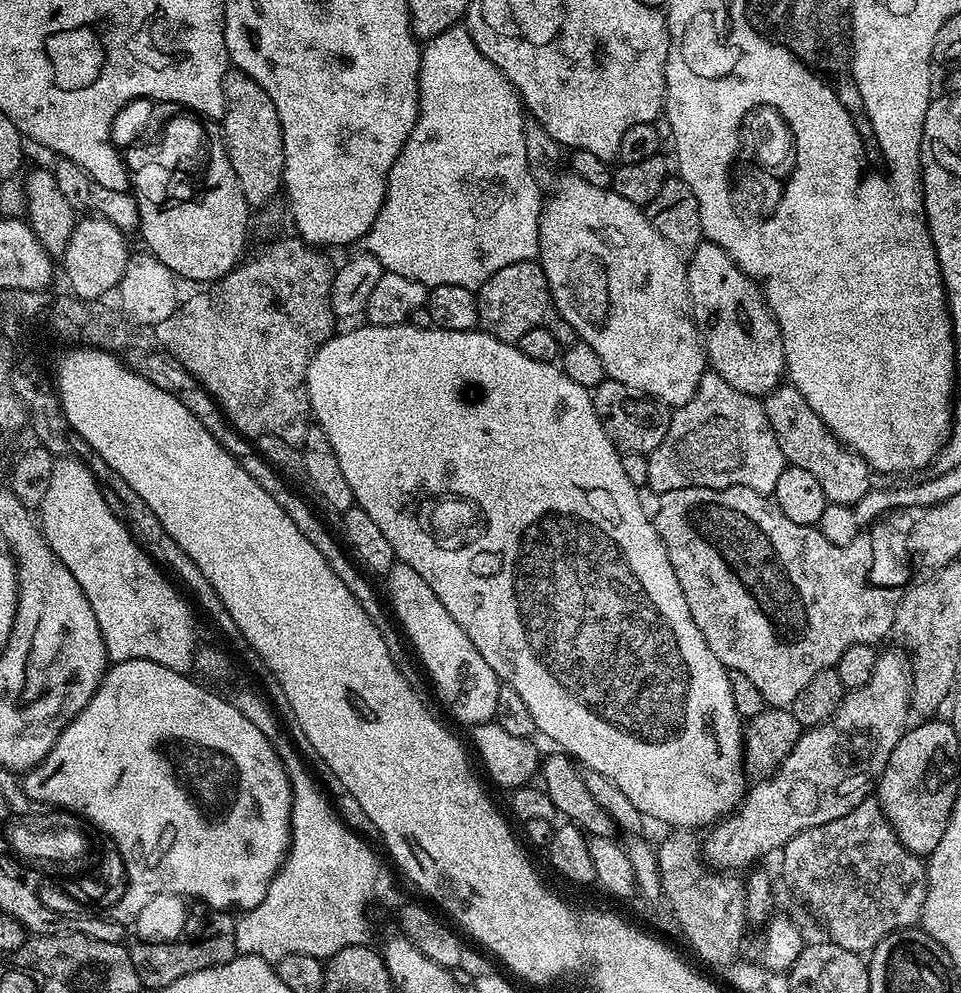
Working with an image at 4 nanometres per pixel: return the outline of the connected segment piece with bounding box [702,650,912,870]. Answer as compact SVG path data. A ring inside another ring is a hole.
M903 650L881 651L876 657L870 682L861 688L845 691L844 701L831 718L801 731L794 750L786 754L780 769L770 779L753 783L745 791L735 812L707 829L708 837L705 835L702 840L702 856L707 867L712 870L751 869L759 856L775 848L776 851L782 850L798 834L826 822L834 822L834 818L842 818L842 814L850 814L854 806L873 795L882 770L886 770L886 762L890 762L890 754L894 754L894 746L898 746L909 727L908 712L911 708L912 661L908 653Z

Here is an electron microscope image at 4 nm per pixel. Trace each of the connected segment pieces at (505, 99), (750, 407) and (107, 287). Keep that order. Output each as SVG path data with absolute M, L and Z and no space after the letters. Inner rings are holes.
M463 23L456 24L453 28L447 28L445 32L433 36L423 45L420 53L420 113L410 138L406 138L406 146L402 146L388 175L388 185L380 213L374 218L374 224L370 226L370 230L364 235L362 241L366 251L374 258L378 258L384 272L402 274L402 278L410 278L429 290L438 286L466 286L473 290L479 290L486 282L486 278L490 278L490 274L498 274L498 270L502 270L502 266L510 266L510 262L536 260L539 257L538 230L540 229L542 189L534 182L534 178L530 174L530 166L526 162L525 123L526 112L516 89L500 73L500 68L494 66L494 62L490 62L490 58L482 55L478 46L474 46L472 36Z
M711 370L705 371L704 377L698 382L698 390L694 394L694 398L690 398L690 402L686 402L669 415L666 438L662 438L662 442L658 442L658 446L653 452L647 453L647 458L647 487L649 489L653 488L653 493L656 494L669 492L670 490L686 490L687 488L729 488L730 486L746 486L755 492L772 494L775 493L776 487L778 486L778 478L781 476L782 470L786 467L786 461L782 454L782 446L778 446L778 438L770 426L770 418L764 409L763 399L758 396L751 396L750 394L742 394L742 390L734 390L734 386L730 386L730 382L726 382L726 378L722 378L718 373Z
M89 215L87 218L77 219L74 234L70 234L70 242L66 246L62 257L64 276L68 279L71 295L83 300L100 300L108 291L119 289L120 279L126 270L126 262L130 255L130 247L125 233L118 230L110 222L98 216Z

